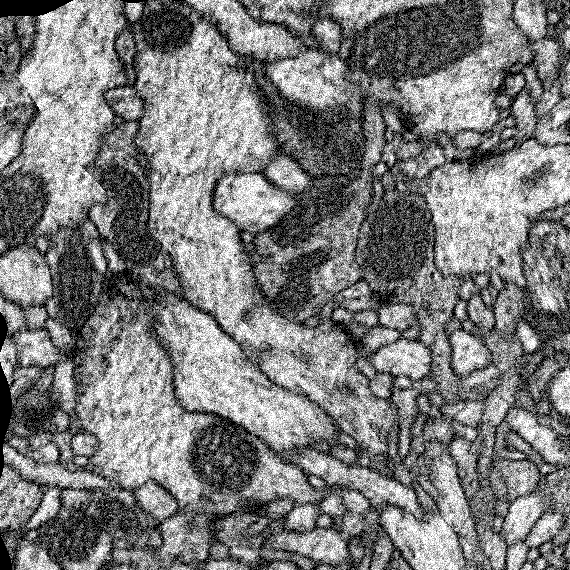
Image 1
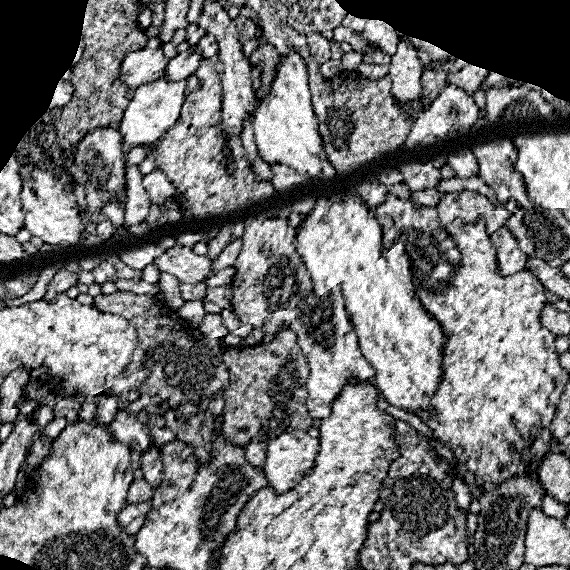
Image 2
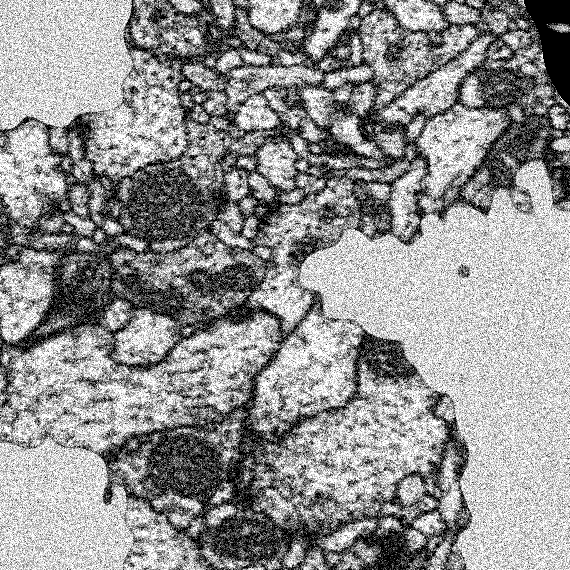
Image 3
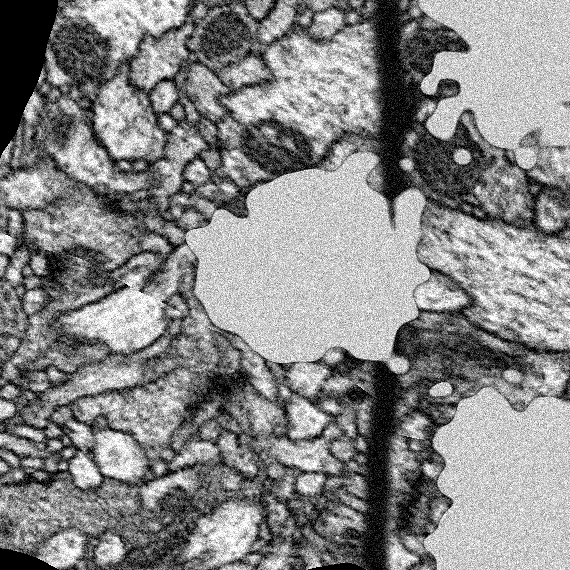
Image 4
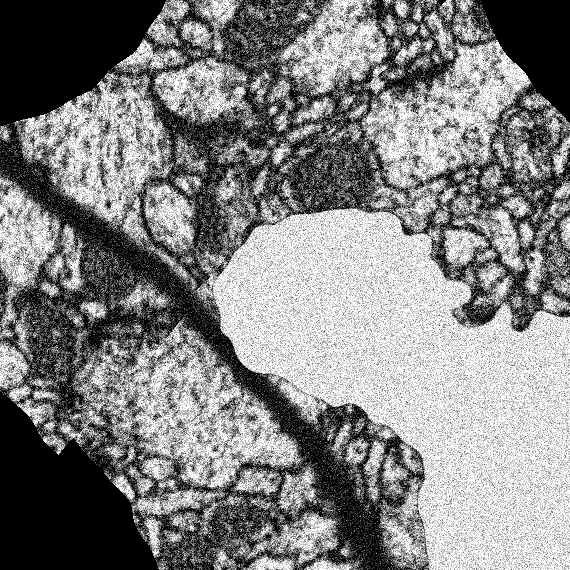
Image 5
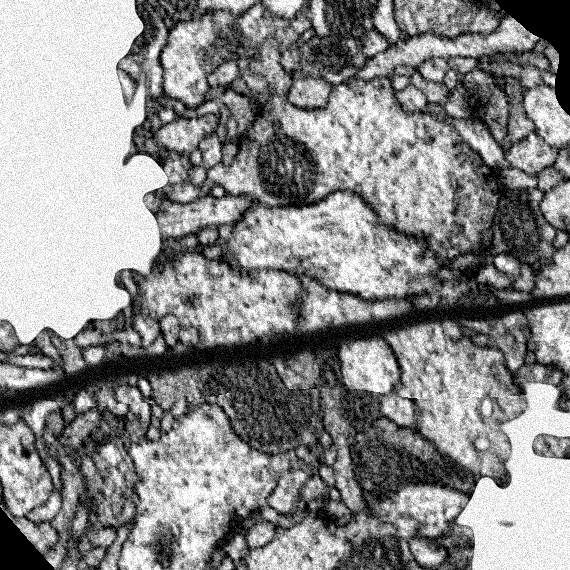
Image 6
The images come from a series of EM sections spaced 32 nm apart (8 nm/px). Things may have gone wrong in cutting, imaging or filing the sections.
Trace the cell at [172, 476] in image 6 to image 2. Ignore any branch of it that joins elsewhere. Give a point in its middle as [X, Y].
[86, 350]

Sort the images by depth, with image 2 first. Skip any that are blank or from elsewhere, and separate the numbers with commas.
2, 4, 5, 3, 1, 6

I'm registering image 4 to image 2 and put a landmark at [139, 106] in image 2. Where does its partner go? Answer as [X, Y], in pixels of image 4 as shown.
[118, 470]

